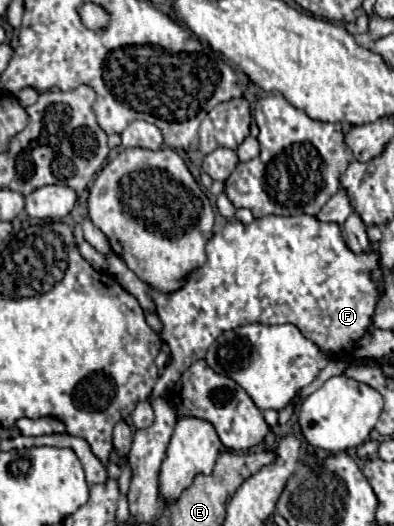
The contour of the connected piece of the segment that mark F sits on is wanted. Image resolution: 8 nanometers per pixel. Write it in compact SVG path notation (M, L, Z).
M268 215L244 225L236 219L228 221L222 231L214 233L206 243L208 261L196 267L184 277L184 285L178 291L162 293L148 287L148 295L154 301L156 313L162 321L160 337L168 345L172 363L166 367L158 385L174 387L180 375L198 359L206 357L208 347L228 329L236 329L244 323L292 323L300 333L314 341L322 351L342 355L350 341L360 339L372 325L374 307L378 301L378 283L370 281L370 271L376 267L376 253L356 255L348 249L336 223L322 223L310 215L280 217Z

